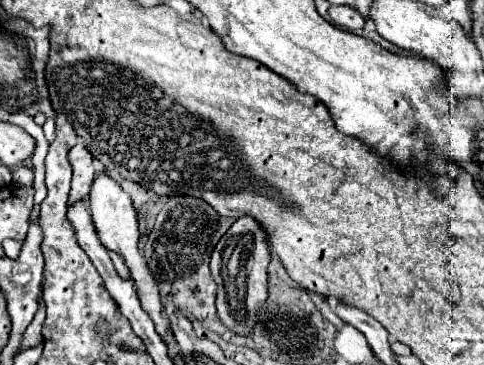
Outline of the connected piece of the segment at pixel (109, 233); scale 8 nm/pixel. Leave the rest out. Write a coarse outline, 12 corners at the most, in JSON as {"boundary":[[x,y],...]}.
{"boundary":[[96,175],[90,213],[100,243],[124,259],[142,309],[168,345],[156,279],[140,255],[128,193]]}

